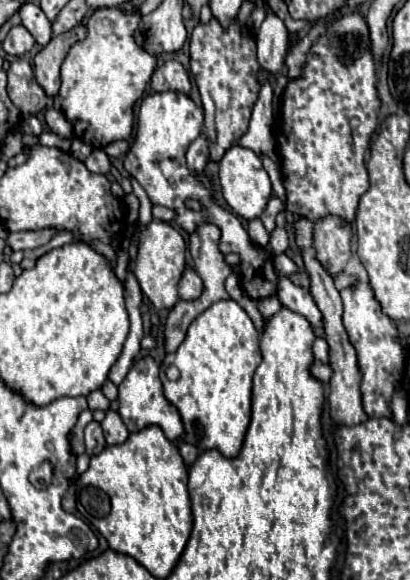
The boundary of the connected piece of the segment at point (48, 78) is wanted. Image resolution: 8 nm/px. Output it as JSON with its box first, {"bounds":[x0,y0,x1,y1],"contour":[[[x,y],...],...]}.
{"bounds":[35,24,87,96],"contour":[[[79,24],[71,30],[67,30],[67,34],[53,36],[51,42],[47,46],[43,46],[41,52],[37,52],[37,56],[35,56],[35,78],[45,88],[45,92],[49,96],[57,96],[57,92],[59,92],[59,84],[61,84],[59,68],[67,56],[69,46],[83,40],[85,34],[87,34],[85,24]]]}

